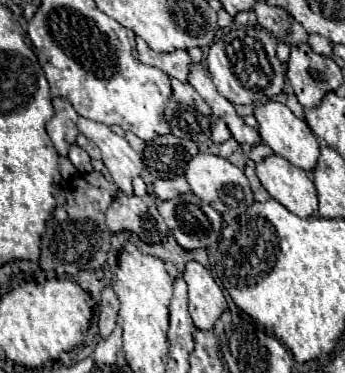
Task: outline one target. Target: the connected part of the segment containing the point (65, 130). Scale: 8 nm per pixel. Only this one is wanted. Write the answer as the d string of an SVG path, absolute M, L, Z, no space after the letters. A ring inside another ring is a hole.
M53 99L53 107L55 107L55 115L49 119L49 123L45 127L47 127L47 133L49 133L57 153L67 157L67 151L75 143L77 133L79 133L79 129L77 129L79 115L73 109L73 105L65 99Z

